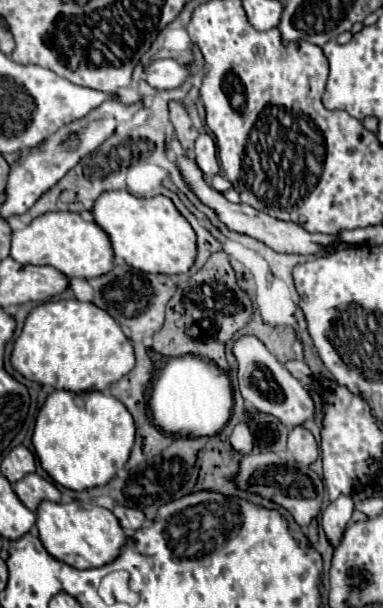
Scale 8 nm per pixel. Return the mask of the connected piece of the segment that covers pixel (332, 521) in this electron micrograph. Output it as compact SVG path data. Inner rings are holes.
M339 495L323 511L323 529L325 529L327 539L333 545L339 543L339 539L343 535L343 529L345 529L347 521L351 519L351 513L353 513L353 499L351 499L351 495Z

